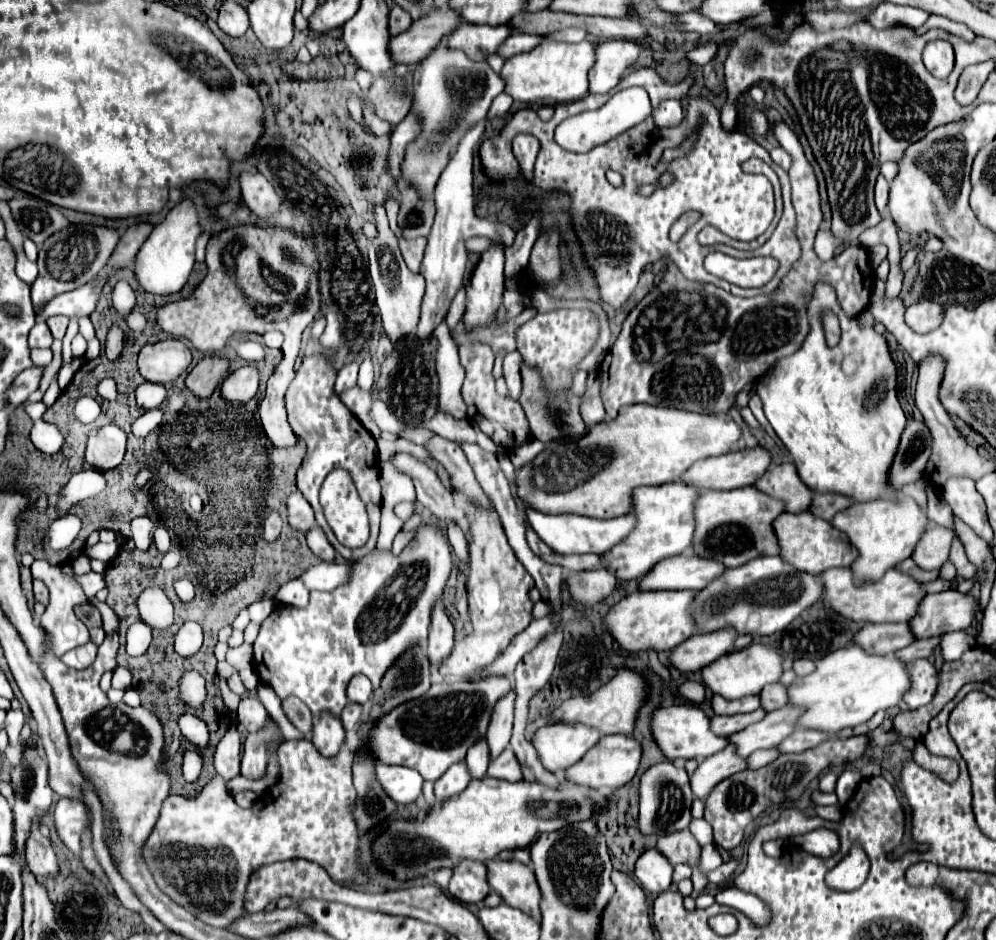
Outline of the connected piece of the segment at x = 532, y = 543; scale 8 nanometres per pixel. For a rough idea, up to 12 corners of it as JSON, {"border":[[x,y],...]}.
{"border":[[526,521],[526,539],[534,555],[566,571],[600,567],[600,555],[556,555],[540,543]]}

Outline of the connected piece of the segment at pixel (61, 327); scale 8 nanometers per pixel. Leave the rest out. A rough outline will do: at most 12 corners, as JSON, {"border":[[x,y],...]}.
{"border":[[66,315],[48,317],[54,339],[64,337],[70,317]]}

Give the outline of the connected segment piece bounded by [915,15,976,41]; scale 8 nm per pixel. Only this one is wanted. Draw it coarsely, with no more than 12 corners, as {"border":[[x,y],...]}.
{"border":[[931,15],[916,35],[940,28],[967,41],[975,33],[964,23]]}

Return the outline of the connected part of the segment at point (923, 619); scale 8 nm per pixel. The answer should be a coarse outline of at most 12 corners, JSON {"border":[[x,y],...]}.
{"border":[[926,595],[908,621],[916,639],[968,629],[976,599]]}

